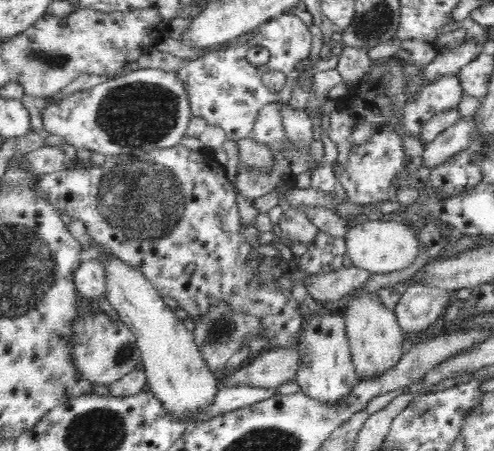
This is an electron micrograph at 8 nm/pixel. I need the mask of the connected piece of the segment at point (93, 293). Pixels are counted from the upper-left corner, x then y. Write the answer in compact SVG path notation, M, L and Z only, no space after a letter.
M98 259L82 262L74 274L79 294L88 299L105 297L106 280L106 267Z

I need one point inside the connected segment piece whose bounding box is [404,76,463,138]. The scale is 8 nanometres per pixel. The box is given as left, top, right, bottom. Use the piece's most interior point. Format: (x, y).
(445, 94)

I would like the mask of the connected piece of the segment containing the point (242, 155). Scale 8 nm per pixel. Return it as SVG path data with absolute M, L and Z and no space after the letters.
M248 135L236 141L238 148L238 165L243 170L253 170L261 174L270 174L274 168L274 151L268 143L256 141Z

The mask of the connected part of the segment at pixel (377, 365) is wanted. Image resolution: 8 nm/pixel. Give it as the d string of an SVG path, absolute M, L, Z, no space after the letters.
M364 292L352 296L342 314L355 373L359 380L366 381L366 378L380 378L388 370L398 366L398 362L407 352L404 346L407 334L400 328L394 311L388 310L373 296L372 292Z

